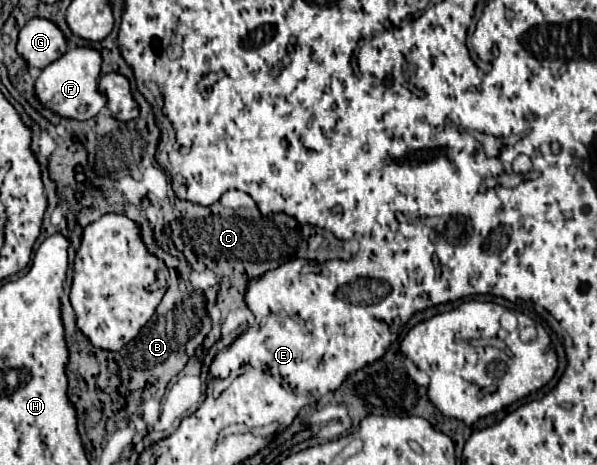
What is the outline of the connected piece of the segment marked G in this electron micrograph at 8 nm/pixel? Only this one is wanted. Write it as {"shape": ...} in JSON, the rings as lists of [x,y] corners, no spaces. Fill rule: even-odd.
{"shape":[[[33,18],[19,30],[17,54],[27,62],[29,70],[41,70],[67,52],[63,32],[45,18]]]}

